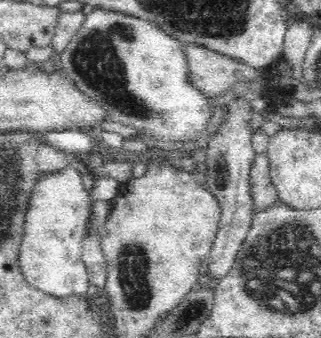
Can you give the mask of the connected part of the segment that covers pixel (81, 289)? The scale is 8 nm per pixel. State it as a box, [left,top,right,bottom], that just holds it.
[18,165,91,298]

